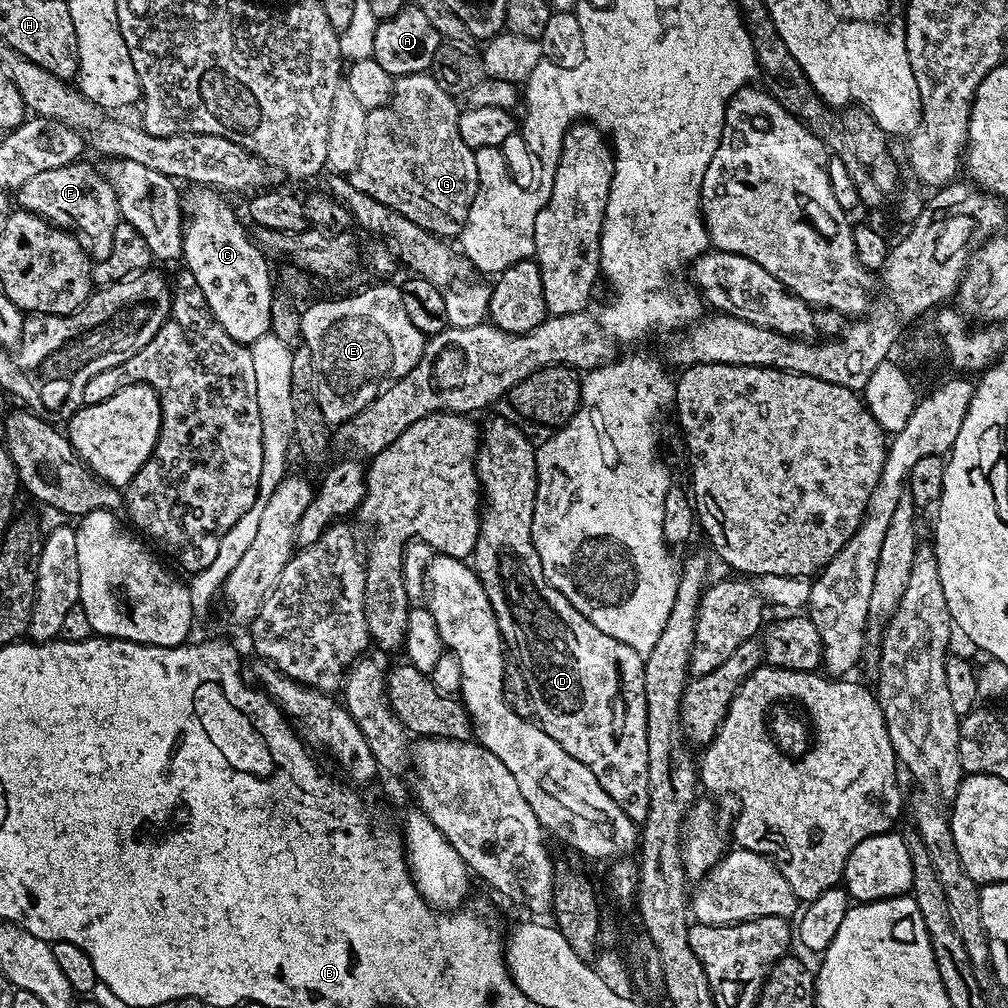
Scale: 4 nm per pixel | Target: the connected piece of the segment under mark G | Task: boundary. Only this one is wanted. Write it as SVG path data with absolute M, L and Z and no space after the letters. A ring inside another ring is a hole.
M428 72L395 77L388 103L369 111L360 167L350 174L352 184L358 186L362 194L390 206L398 214L410 218L410 222L441 238L459 237L479 186L475 151L462 142L458 130L461 109L456 108L456 104L454 97L446 94Z

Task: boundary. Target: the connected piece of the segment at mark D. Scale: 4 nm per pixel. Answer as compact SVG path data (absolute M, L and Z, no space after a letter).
M496 416L493 420L488 420L482 424L480 434L480 448L476 451L476 473L480 475L480 487L482 489L482 511L480 513L480 529L478 530L478 542L476 549L470 557L471 563L476 569L486 594L490 598L490 606L496 615L496 621L500 627L500 636L505 645L516 655L515 663L523 669L526 678L526 686L529 687L530 694L534 698L536 707L535 719L566 754L578 758L598 778L602 790L622 806L622 810L632 820L643 822L648 816L648 719L646 718L646 682L644 681L644 656L634 651L626 642L618 642L618 638L610 638L610 634L602 634L594 622L590 622L581 612L574 610L574 606L568 601L560 591L546 578L542 568L542 562L538 558L538 550L534 546L532 537L532 523L534 522L534 502L538 494L538 473L536 472L536 448L528 441L528 436L516 424L511 424L508 420Z

